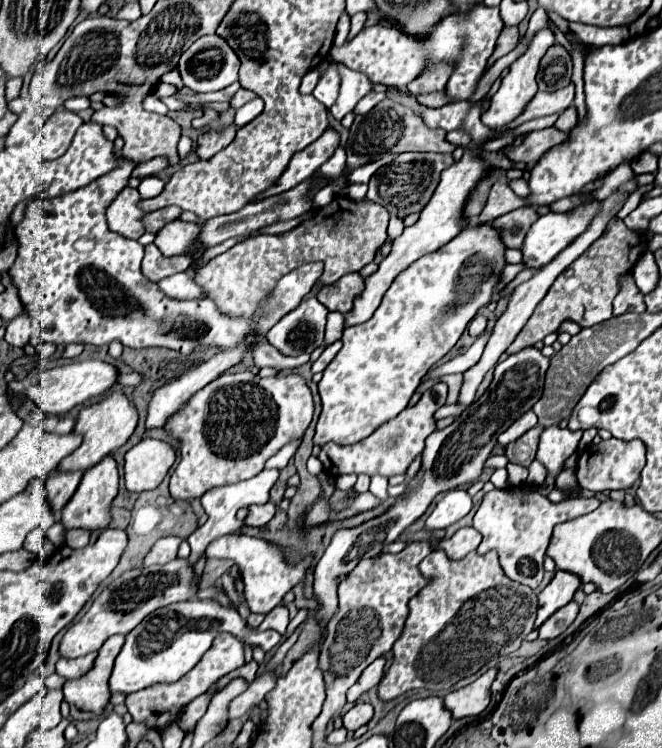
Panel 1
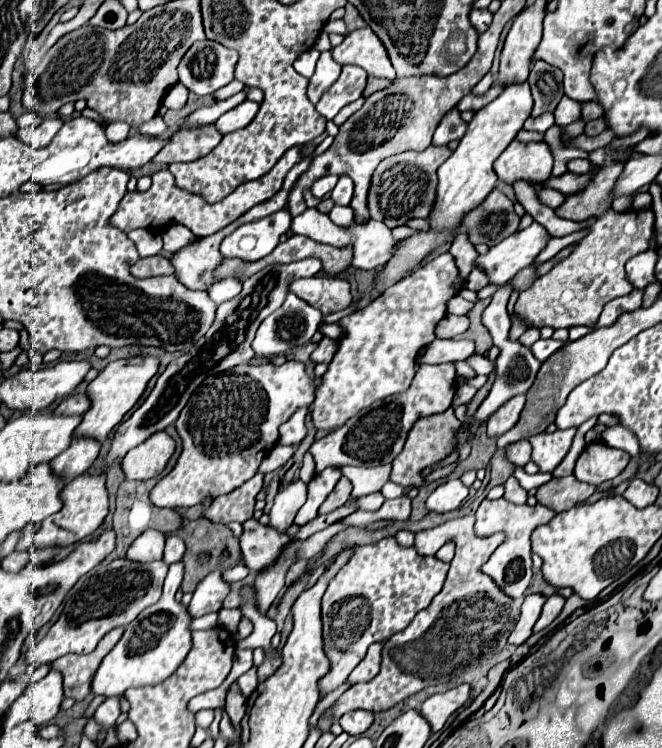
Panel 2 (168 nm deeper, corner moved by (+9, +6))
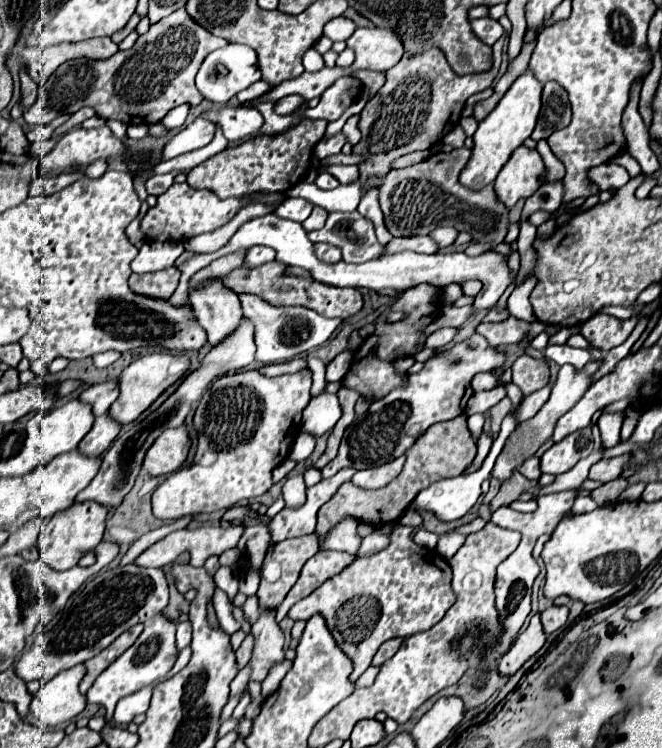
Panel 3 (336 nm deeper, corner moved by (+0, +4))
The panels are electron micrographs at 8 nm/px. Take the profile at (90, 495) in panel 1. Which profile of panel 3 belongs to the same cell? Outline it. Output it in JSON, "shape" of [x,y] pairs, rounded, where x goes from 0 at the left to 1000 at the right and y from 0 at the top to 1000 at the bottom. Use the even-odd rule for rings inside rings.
{"shape":[[[128,670],[128,672],[107,675],[107,680],[86,686],[80,694],[74,694],[74,699],[65,707],[65,713],[59,715],[59,726],[56,726],[68,755],[74,755],[77,761],[89,761],[89,763],[116,755],[116,750],[122,747],[125,739],[131,739],[150,729],[156,710],[159,710],[162,686],[165,686],[165,680],[159,675],[144,675],[140,670]]]}

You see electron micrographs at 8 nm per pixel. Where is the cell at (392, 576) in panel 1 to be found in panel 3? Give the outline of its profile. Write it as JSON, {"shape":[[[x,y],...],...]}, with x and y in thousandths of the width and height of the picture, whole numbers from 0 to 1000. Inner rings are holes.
{"shape":[[[600,702],[591,713],[591,729],[560,745],[542,745],[530,755],[524,755],[515,766],[497,771],[485,785],[479,785],[467,798],[446,806],[437,817],[440,828],[467,828],[476,820],[485,820],[494,830],[500,849],[506,852],[512,868],[533,884],[530,913],[542,908],[542,902],[560,889],[563,876],[569,873],[573,862],[594,854],[594,852],[618,852],[633,844],[651,841],[660,830],[669,828],[672,817],[687,806],[687,793],[681,787],[681,758],[669,742],[657,734],[633,731],[624,718],[624,705]]]}

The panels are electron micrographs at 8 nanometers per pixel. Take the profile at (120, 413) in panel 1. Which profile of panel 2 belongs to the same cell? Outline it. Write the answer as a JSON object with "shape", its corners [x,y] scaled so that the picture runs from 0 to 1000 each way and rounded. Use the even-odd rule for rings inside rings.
{"shape":[[[208,475],[208,477],[163,485],[160,493],[151,496],[151,501],[133,515],[139,547],[127,552],[127,560],[118,568],[115,582],[133,582],[148,590],[157,590],[166,582],[166,576],[184,563],[184,557],[208,539],[224,509],[239,499],[239,488],[242,488],[242,480],[227,475]]]}

